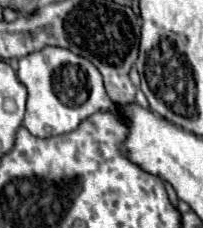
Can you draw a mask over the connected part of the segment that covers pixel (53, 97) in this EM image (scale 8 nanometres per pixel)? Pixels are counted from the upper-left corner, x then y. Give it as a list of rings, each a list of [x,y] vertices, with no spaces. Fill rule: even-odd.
[[[46,46],[20,58],[18,78],[28,88],[24,126],[38,138],[72,132],[84,118],[92,116],[94,112],[114,110],[114,102],[104,90],[98,68],[88,58],[78,56],[68,48]]]

